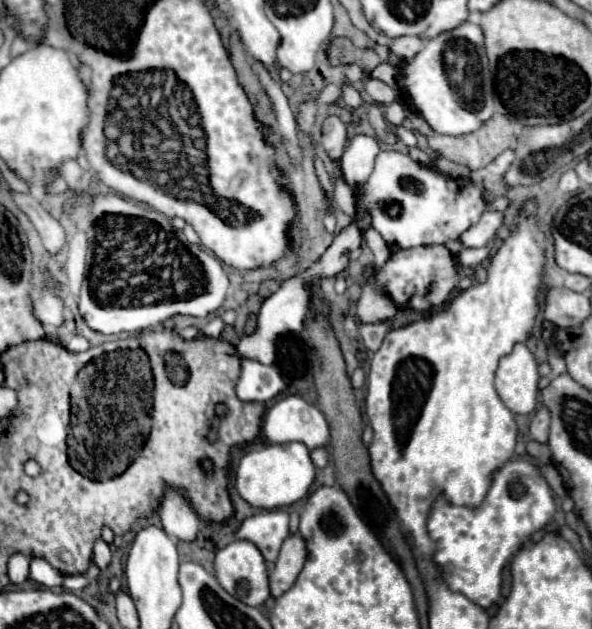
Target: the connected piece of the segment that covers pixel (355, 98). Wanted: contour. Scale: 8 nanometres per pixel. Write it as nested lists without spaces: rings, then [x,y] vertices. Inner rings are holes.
[[[342,84],[342,100],[348,108],[356,108],[362,104],[362,96],[356,88],[352,88],[350,84]]]

